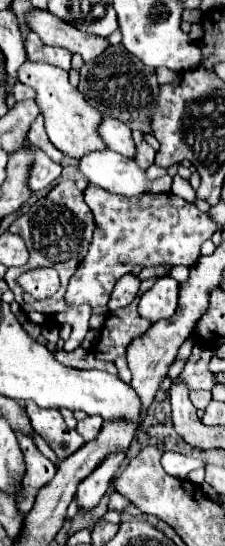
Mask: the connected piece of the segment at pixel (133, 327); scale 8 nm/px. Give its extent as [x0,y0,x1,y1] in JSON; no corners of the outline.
[94,298,152,384]

